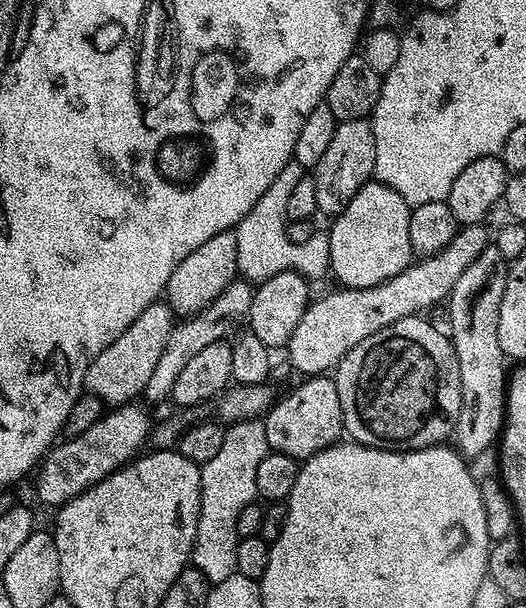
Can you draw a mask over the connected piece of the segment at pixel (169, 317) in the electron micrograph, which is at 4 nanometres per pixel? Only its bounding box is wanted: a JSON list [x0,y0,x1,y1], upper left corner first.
[84,300,175,408]

